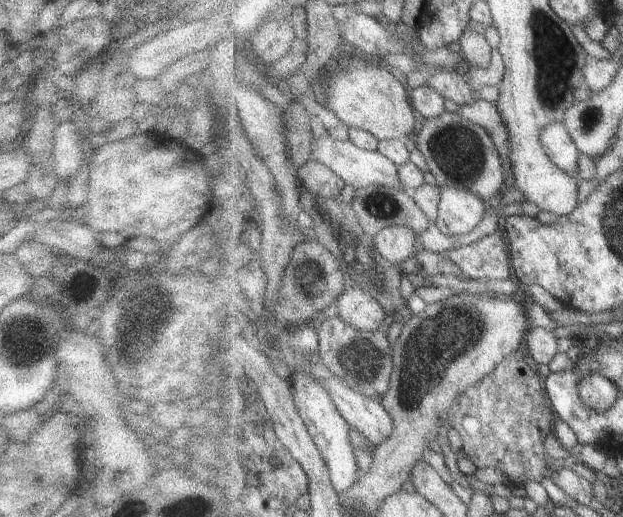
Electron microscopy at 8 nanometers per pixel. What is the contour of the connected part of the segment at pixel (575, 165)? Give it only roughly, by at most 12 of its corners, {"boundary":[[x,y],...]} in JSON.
{"boundary":[[547,125],[545,150],[571,176],[579,173],[581,149],[566,125]]}

